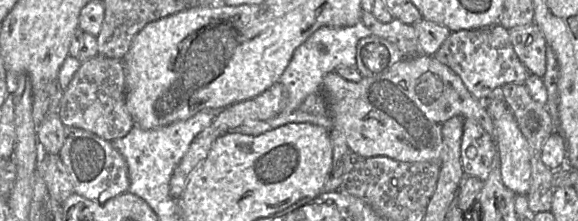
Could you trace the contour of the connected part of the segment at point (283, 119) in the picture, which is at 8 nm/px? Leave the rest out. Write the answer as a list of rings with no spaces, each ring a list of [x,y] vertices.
[[[362,21],[354,26],[318,28],[295,49],[289,64],[279,78],[278,82],[284,86],[287,92],[287,105],[284,110],[276,117],[265,121],[246,121],[229,132],[259,135],[287,123],[312,123],[330,131],[333,128],[331,117],[313,116],[300,111],[299,107],[308,95],[321,93],[322,81],[327,73],[335,71],[338,67],[356,67],[357,44],[361,39],[370,35],[373,35],[371,30]]]

